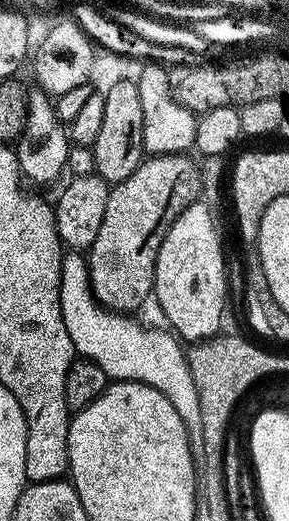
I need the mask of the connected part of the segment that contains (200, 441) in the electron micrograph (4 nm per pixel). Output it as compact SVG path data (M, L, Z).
M67 251L62 258L59 302L62 320L69 337L72 338L75 351L85 359L96 362L120 360L120 370L117 374L119 379L135 380L160 390L180 414L192 458L195 465L202 466L205 462L202 408L181 341L175 333L165 327L148 329L138 321L132 320L134 318L129 315L115 313L102 307L94 298L94 288L89 279L87 259L79 251Z

